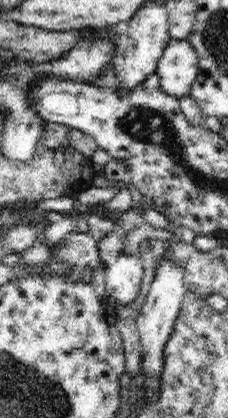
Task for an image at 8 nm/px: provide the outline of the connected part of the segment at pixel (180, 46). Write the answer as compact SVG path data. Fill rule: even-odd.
M169 39L157 70L163 91L177 97L189 96L200 73L200 59L192 44Z

